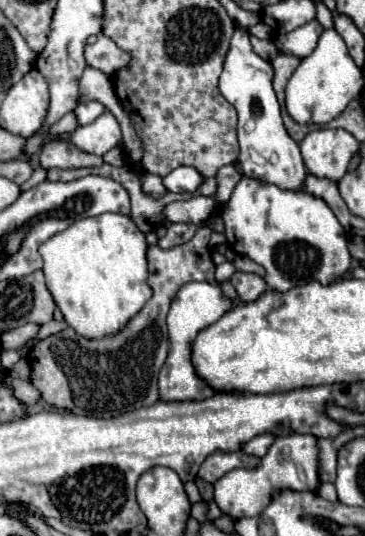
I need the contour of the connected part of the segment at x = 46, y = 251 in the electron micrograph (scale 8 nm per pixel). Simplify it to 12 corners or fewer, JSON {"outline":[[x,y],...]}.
{"outline":[[127,215],[41,243],[65,321],[119,331],[151,297],[147,241]]}

